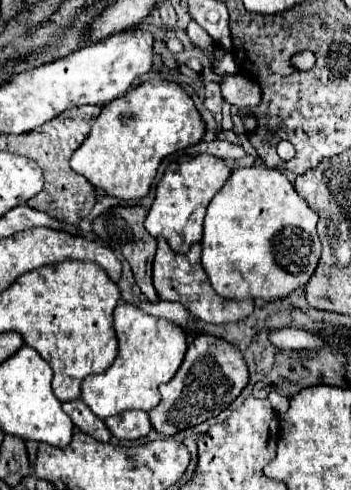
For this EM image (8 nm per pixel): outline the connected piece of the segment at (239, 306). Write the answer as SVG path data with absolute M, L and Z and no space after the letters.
M163 237L157 239L157 255L153 261L153 285L157 289L159 299L163 301L177 301L181 303L191 317L201 319L205 323L231 323L243 321L253 313L253 301L225 301L223 297L215 295L211 283L201 267L201 245L193 245L187 255L175 255Z

